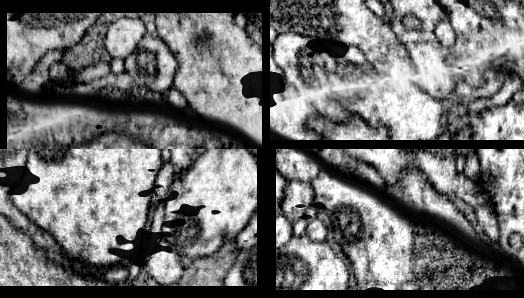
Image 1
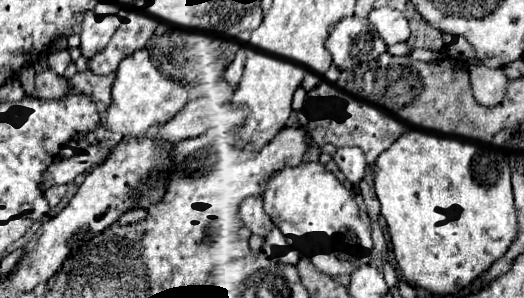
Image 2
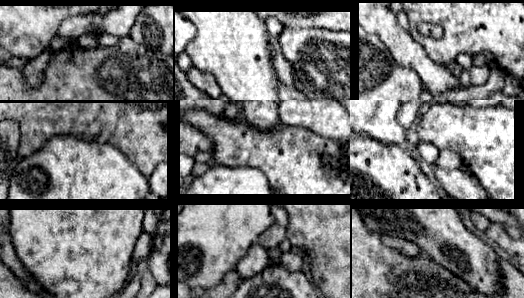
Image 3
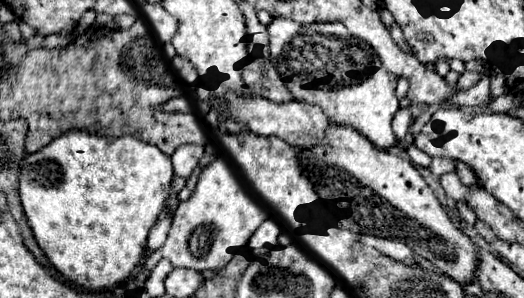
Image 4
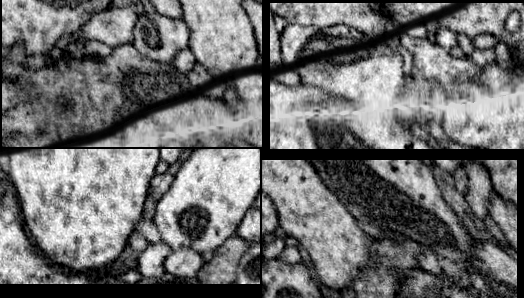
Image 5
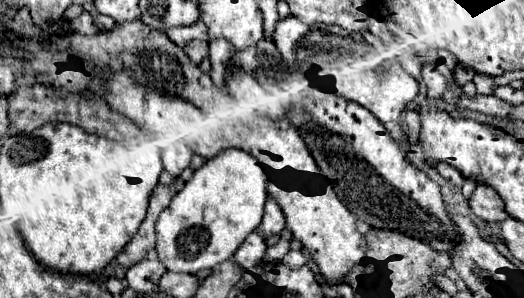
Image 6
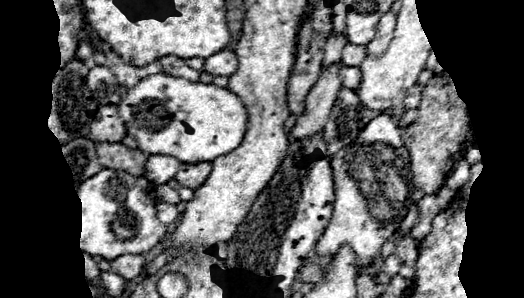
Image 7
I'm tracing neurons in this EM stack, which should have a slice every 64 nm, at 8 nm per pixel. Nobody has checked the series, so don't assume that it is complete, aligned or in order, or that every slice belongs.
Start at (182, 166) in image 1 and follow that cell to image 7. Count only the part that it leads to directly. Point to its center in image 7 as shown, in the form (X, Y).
(225, 63)

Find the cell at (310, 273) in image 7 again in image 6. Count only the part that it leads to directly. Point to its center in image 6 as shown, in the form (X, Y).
(414, 124)

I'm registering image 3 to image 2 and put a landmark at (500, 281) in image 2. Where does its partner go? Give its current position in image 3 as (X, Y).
(24, 292)

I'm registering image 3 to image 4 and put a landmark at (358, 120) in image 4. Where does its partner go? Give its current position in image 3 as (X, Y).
(362, 114)

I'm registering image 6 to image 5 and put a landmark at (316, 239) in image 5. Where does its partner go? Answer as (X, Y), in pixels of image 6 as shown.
(321, 244)

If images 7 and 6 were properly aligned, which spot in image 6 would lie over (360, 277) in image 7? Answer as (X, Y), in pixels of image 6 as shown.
(423, 99)

